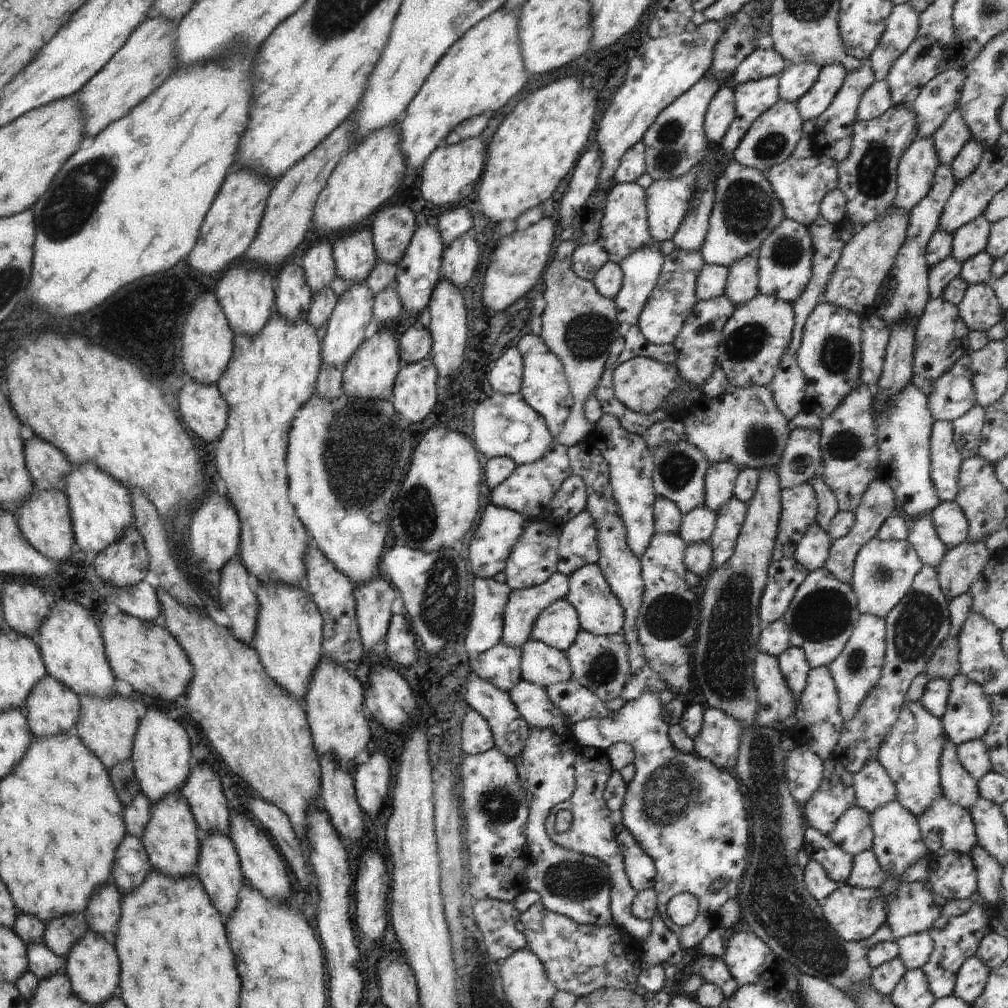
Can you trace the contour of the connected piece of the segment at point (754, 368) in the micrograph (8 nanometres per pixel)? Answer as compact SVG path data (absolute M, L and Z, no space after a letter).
M758 295L748 304L737 306L722 329L717 364L730 381L732 388L742 386L767 387L788 348L795 325L793 306L771 296Z

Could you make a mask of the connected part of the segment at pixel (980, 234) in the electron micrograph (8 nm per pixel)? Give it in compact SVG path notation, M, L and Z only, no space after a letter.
M982 215L976 218L976 220L972 220L972 222L969 222L968 224L962 226L962 228L956 230L952 236L952 258L963 263L971 256L976 256L976 254L984 252L986 250L986 245L988 244L990 225L991 222L986 218L986 216Z

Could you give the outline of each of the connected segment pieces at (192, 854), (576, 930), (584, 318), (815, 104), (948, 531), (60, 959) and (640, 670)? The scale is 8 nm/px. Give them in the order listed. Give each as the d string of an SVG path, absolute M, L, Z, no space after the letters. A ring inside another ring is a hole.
M179 792L164 796L156 804L150 803L150 820L144 828L141 843L147 852L150 864L155 870L170 878L186 878L196 875L198 854L200 852L201 832L196 824L188 802Z
M542 903L534 904L526 912L521 913L520 921L524 924L522 933L528 942L527 949L538 957L546 970L547 976L558 991L572 993L577 998L588 996L588 994L592 994L592 992L601 988L634 990L634 992L639 992L645 1001L654 996L654 993L643 992L638 985L638 977L641 971L638 954L642 954L640 946L636 946L638 942L616 922L612 921L610 926L578 924L567 916L548 910Z
M564 237L558 246L554 260L542 272L541 279L545 284L545 309L542 313L542 340L558 356L568 380L570 394L572 394L572 408L562 432L558 434L558 441L565 447L574 446L586 440L595 428L584 417L584 404L590 394L593 394L604 372L605 363L610 361L610 346L620 336L618 327L620 322L616 316L617 308L614 300L598 294L593 281L580 278L571 266L571 256L579 245Z
M830 64L821 68L814 86L797 100L803 122L817 119L830 106L846 78L847 70L842 64Z
M956 501L940 502L932 511L932 524L947 550L966 542L969 522Z
M43 942L26 945L28 968L38 980L65 970L66 957L54 954Z
M630 642L630 677L624 684L624 690L620 694L620 699L624 702L630 702L635 698L638 698L642 692L664 692L669 690L664 680L660 680L660 676L650 668L650 664L646 662L646 658L642 653L642 650L638 646L634 646ZM634 653L638 654L634 658Z

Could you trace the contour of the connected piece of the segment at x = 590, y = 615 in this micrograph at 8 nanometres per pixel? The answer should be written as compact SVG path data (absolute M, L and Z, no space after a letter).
M586 564L568 577L569 591L566 600L574 607L582 630L595 635L615 635L623 632L625 614L620 600L610 590L608 582L597 564Z

